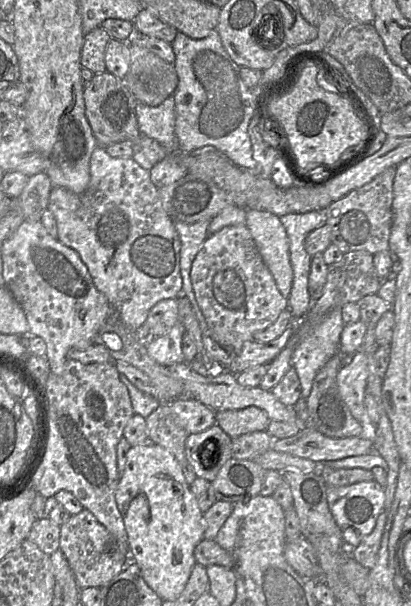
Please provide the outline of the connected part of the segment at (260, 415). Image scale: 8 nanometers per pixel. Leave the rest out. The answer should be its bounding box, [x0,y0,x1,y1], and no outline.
[216,406,270,438]

